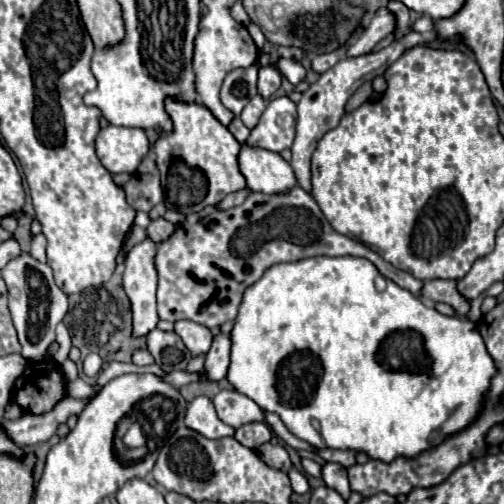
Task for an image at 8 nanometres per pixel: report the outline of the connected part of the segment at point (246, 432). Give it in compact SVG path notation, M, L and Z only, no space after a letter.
M252 422L252 424L246 424L242 428L236 430L236 436L234 436L240 444L256 450L260 448L262 444L270 442L272 438L272 428L266 424L266 422Z

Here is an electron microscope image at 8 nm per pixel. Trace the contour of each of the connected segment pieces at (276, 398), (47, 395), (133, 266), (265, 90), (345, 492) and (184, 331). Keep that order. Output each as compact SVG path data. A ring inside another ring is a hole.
M314 256L314 258L302 258L296 262L280 262L270 266L258 282L254 282L244 290L230 338L232 338L232 362L228 368L228 380L236 392L250 396L262 410L270 414L278 414L284 426L294 436L314 444L316 448L320 448L322 444L324 448L366 452L370 458L376 458L382 462L392 462L392 458L398 458L398 456L412 458L412 454L420 454L420 450L428 450L436 446L436 442L442 442L448 434L454 434L456 430L462 430L464 426L468 426L468 422L472 422L472 414L476 414L476 406L480 406L480 394L488 390L488 376L492 378L492 374L496 374L496 368L492 366L492 360L490 360L490 354L486 352L482 336L476 332L472 322L464 318L450 318L440 314L434 308L424 306L414 294L410 294L408 290L396 286L392 280L382 276L370 260L356 258L356 256ZM398 332L418 332L424 338L426 356L420 354L422 358L416 358L418 352L422 352L422 338L418 334L400 336L404 338L404 348L410 348L410 350L404 350L404 352L398 350L398 344L392 344L392 336ZM408 352L410 352L410 358L414 360L410 364L408 360L402 358Z
M54 360L28 362L12 388L12 402L26 414L46 414L64 396L66 380Z
M146 238L134 246L126 256L124 292L132 304L132 336L146 336L158 324L156 314L156 268L152 266L152 254L156 244Z
M260 66L258 70L258 94L264 100L270 100L272 94L280 88L280 74L274 66Z
M324 464L322 470L322 480L328 488L336 490L344 500L350 498L350 484L348 484L348 474L346 468L342 468L340 464Z
M180 320L176 322L176 330L174 330L182 342L186 344L188 352L194 356L206 354L210 350L212 344L212 334L206 326L196 326L196 322L188 322L188 320Z

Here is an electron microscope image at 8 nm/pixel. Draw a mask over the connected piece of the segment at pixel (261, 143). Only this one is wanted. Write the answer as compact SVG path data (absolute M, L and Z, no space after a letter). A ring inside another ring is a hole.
M276 96L268 102L258 126L252 130L246 144L282 152L294 142L296 104L288 96Z

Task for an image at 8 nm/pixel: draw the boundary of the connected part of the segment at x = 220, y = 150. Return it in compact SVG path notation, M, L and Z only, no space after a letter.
M168 96L166 112L172 120L172 130L166 134L160 132L152 150L156 154L168 206L182 214L192 214L204 206L220 202L228 192L236 192L246 186L236 162L236 154L240 152L238 140L204 104L180 102L178 98Z

